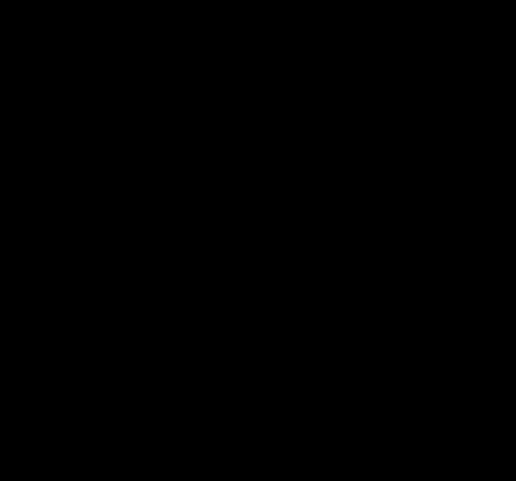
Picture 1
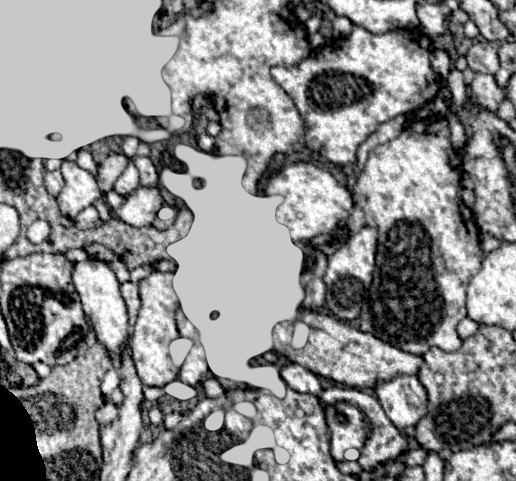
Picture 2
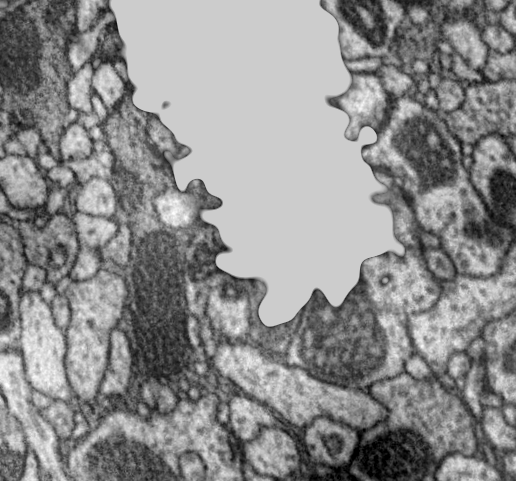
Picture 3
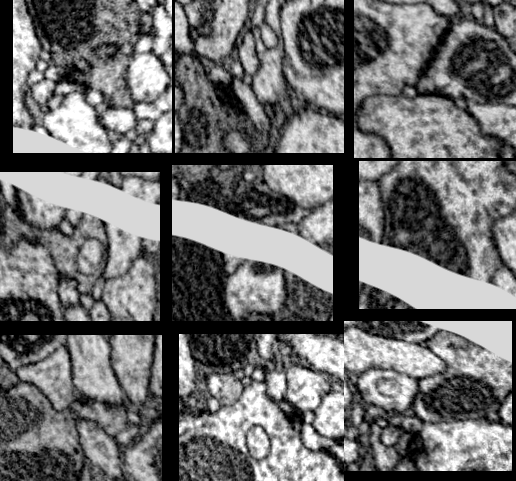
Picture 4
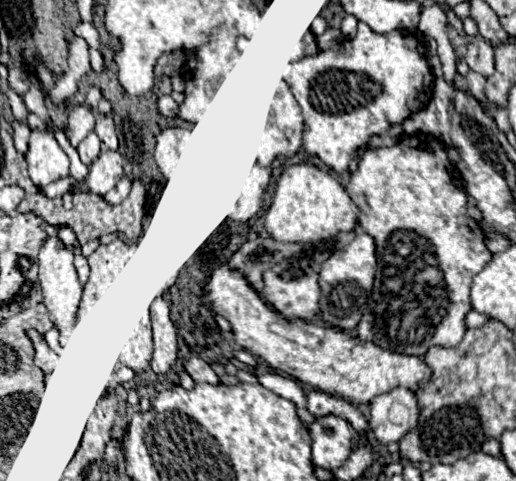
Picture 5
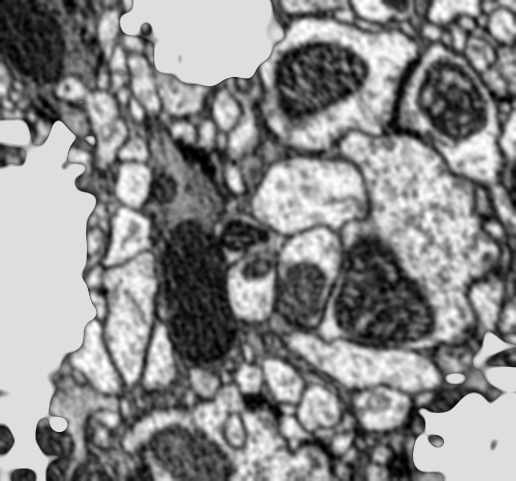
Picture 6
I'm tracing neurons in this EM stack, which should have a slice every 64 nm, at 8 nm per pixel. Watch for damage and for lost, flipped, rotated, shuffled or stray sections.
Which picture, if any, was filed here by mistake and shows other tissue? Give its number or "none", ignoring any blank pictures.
none

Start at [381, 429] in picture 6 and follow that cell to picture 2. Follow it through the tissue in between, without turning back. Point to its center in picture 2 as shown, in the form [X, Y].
[404, 399]

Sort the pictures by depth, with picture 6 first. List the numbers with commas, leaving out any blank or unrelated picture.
6, 4, 3, 5, 2

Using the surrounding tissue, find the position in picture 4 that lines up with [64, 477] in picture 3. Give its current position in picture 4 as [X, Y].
[120, 474]

